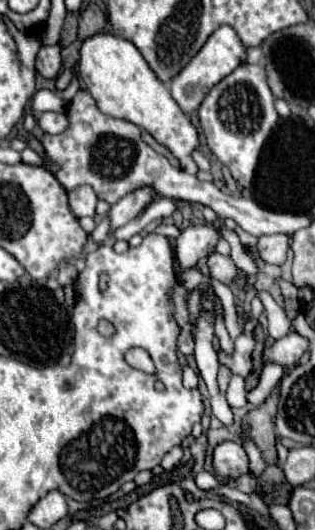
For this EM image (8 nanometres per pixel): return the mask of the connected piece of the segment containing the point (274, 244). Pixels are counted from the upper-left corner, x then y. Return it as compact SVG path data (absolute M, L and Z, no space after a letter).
M264 235L258 239L258 253L266 263L282 265L286 261L286 253L290 249L288 235Z

